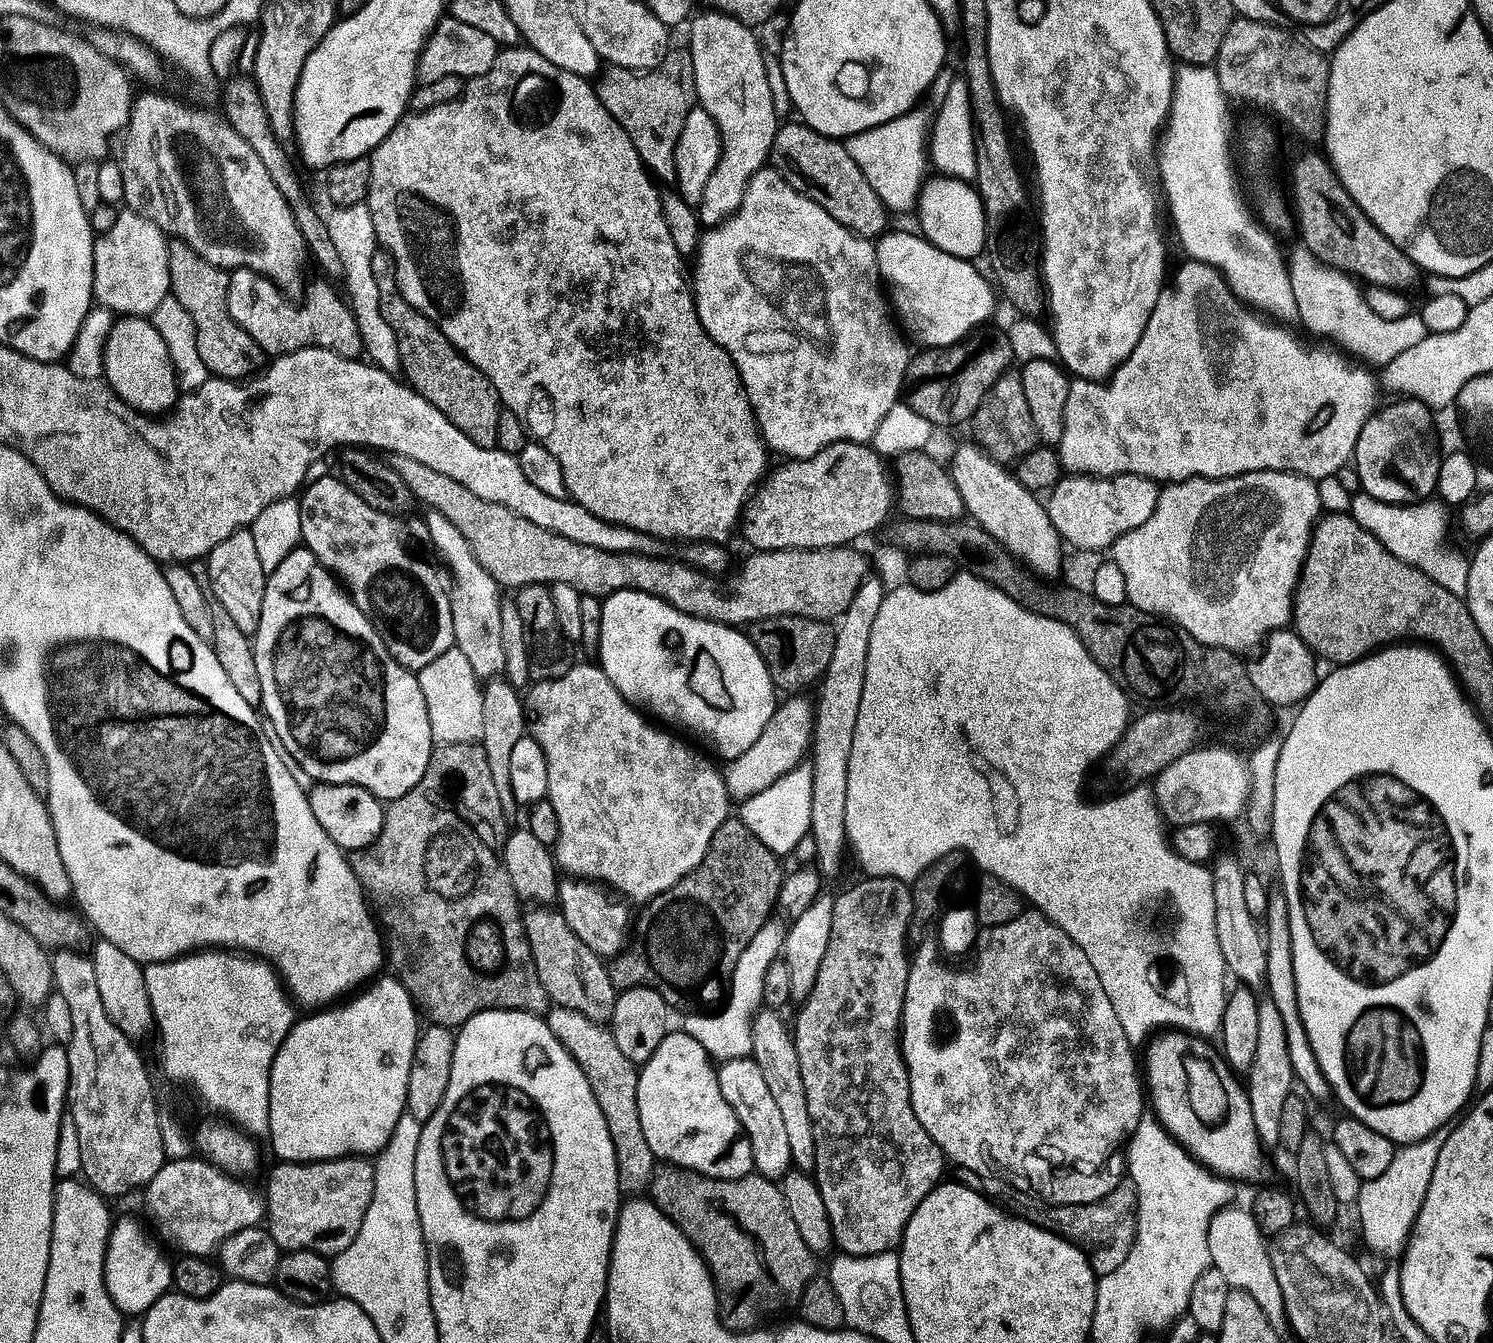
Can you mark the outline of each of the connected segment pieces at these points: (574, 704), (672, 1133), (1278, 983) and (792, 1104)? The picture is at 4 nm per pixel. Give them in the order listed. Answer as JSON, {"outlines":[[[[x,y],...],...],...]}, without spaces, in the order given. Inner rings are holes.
{"outlines":[[[[592,662],[584,663],[588,664],[577,663],[570,670],[570,674],[566,674],[562,678],[539,681],[535,685],[536,689],[533,687],[527,693],[529,696],[526,696],[526,715],[530,725],[530,736],[541,744],[541,748],[545,752],[545,761],[549,766],[547,799],[551,800],[554,811],[558,814],[560,833],[554,847],[555,861],[559,871],[569,877],[581,882],[599,882],[611,889],[613,893],[619,894],[629,901],[647,902],[664,892],[671,892],[675,884],[688,877],[706,858],[706,854],[714,842],[714,834],[718,834],[718,830],[730,818],[730,812],[728,812],[730,797],[727,784],[721,771],[718,772],[710,761],[699,760],[682,741],[675,740],[670,733],[663,732],[662,729],[655,728],[652,724],[647,724],[640,717],[643,715],[629,704],[617,690],[614,682],[610,682],[610,678],[605,674],[603,668]]],[[[684,1030],[673,1031],[668,1035],[655,1051],[654,1058],[643,1065],[638,1086],[638,1110],[646,1142],[657,1161],[666,1160],[672,1163],[669,1165],[697,1174],[703,1172],[704,1168],[708,1170],[706,1162],[714,1140],[722,1136],[726,1142],[726,1138],[736,1134],[736,1124],[740,1121],[735,1108],[726,1102],[725,1095],[722,1094],[719,1071],[712,1063],[712,1057],[704,1046]]],[[[1274,892],[1270,895],[1269,908],[1265,917],[1266,945],[1268,951],[1267,983],[1266,988],[1271,994],[1270,1000],[1274,1002],[1284,1018],[1286,1036],[1288,1038],[1288,1050],[1290,1062],[1292,1062],[1295,1079],[1300,1086],[1304,1086],[1307,1092],[1318,1100],[1331,1099],[1332,1091],[1321,1067],[1318,1066],[1317,1056],[1310,1046],[1309,1036],[1306,1034],[1305,1024],[1301,1020],[1300,1003],[1298,1002],[1297,978],[1294,974],[1293,962],[1293,938],[1290,930],[1289,902],[1282,892]]],[[[763,1009],[756,1014],[752,1025],[753,1055],[762,1069],[762,1076],[766,1086],[773,1095],[778,1110],[782,1113],[783,1122],[786,1123],[786,1134],[789,1135],[793,1163],[799,1171],[811,1171],[816,1164],[816,1140],[809,1118],[809,1100],[806,1098],[806,1086],[802,1081],[801,1063],[795,1041],[784,1028],[784,1024],[777,1011]]]]}

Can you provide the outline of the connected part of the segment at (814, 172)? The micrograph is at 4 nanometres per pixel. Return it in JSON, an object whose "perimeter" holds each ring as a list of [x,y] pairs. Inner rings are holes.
{"perimeter":[[[803,122],[795,123],[785,123],[777,134],[770,157],[771,167],[795,192],[810,198],[810,202],[826,210],[834,222],[846,226],[854,235],[870,241],[885,235],[890,228],[890,209],[862,174],[858,162],[850,158],[847,147],[839,140],[815,132]]]}

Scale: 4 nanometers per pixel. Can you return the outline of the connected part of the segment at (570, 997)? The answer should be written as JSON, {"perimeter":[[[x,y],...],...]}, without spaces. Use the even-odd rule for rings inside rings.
{"perimeter":[[[548,906],[533,907],[533,912],[525,911],[524,929],[530,942],[532,957],[536,963],[536,973],[550,997],[553,1005],[569,1008],[578,1014],[586,1014],[595,1024],[607,1025],[616,1009],[618,989],[612,981],[609,965],[601,956],[594,954],[566,922],[559,911]]]}

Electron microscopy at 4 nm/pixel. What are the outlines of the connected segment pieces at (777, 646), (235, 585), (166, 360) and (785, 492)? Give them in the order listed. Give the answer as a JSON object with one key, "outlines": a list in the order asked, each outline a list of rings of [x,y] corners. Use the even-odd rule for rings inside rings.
{"outlines":[[[[778,616],[759,620],[751,625],[752,645],[762,654],[770,670],[770,678],[781,693],[804,694],[823,681],[834,657],[835,636],[833,625],[823,620],[807,620],[801,616]]],[[[241,530],[230,534],[226,542],[215,548],[206,560],[208,566],[208,588],[221,608],[230,614],[242,633],[250,638],[255,637],[261,622],[262,606],[265,604],[265,586],[268,575],[262,568],[262,563],[254,542],[254,534],[250,530]]],[[[120,318],[116,321],[116,329],[108,340],[108,353],[104,356],[107,387],[131,411],[133,408],[136,412],[160,417],[171,413],[178,404],[176,372],[172,369],[172,356],[163,334],[148,318]]],[[[845,442],[822,448],[808,460],[792,458],[781,468],[773,467],[753,495],[746,512],[743,528],[753,549],[761,552],[813,552],[816,548],[847,548],[860,542],[864,536],[879,533],[888,515],[894,512],[894,480],[889,465],[887,468],[880,460],[883,460],[881,453],[871,447]]]]}

